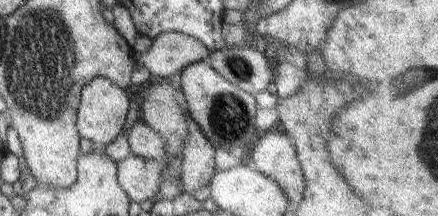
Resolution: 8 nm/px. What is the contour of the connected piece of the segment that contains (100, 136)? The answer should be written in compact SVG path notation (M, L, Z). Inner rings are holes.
M95 77L83 90L81 90L81 102L78 106L76 127L80 138L86 138L105 147L111 144L117 135L123 130L123 124L129 112L130 98L123 88L119 88L107 77Z

